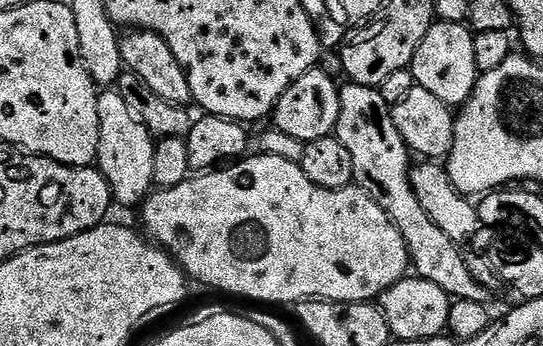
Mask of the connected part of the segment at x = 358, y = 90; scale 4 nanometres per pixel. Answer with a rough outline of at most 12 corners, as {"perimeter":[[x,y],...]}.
{"perimeter":[[340,86],[334,138],[397,225],[418,278],[487,303],[461,248],[425,213],[392,104]]}

